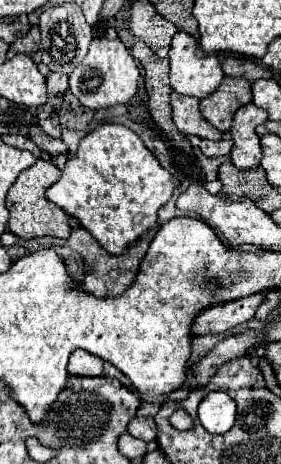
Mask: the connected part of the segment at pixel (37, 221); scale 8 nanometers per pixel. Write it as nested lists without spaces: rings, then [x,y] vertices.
[[[37,159],[29,169],[21,171],[17,181],[7,193],[7,209],[9,209],[9,221],[7,227],[11,233],[23,239],[33,239],[33,237],[61,237],[67,239],[71,225],[69,225],[69,215],[61,211],[57,205],[49,203],[45,191],[61,177],[61,171],[49,161],[49,159]]]

